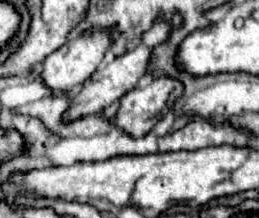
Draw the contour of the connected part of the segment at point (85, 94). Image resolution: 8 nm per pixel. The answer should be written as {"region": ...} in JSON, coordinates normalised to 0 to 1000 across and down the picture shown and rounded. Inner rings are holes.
{"region":[[[614,92],[575,147],[560,147],[552,193],[544,193],[521,229],[444,257],[436,229],[425,225],[402,257],[375,321],[359,335],[359,349],[351,349],[344,367],[328,367],[320,404],[274,450],[266,495],[259,495],[259,505],[243,514],[243,532],[236,532],[236,560],[243,560],[243,569],[266,569],[266,560],[290,560],[290,550],[305,550],[305,541],[320,541],[320,532],[351,532],[351,523],[398,514],[405,495],[421,495],[429,477],[444,477],[483,422],[514,413],[514,394],[537,376],[537,358],[544,358],[552,339],[568,339],[568,294],[575,294],[583,220],[606,211],[606,202],[622,202],[629,183],[645,183],[653,138],[660,138],[660,110]]]}

